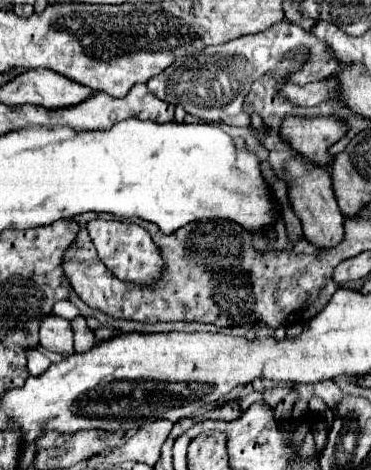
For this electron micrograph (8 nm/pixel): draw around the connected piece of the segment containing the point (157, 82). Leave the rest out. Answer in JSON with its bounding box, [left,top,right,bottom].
[145,21,333,127]

